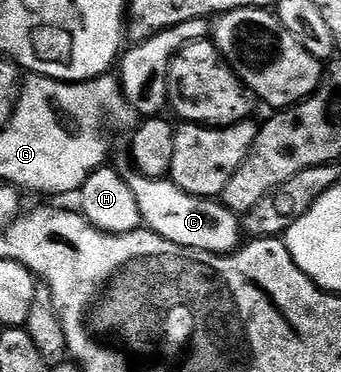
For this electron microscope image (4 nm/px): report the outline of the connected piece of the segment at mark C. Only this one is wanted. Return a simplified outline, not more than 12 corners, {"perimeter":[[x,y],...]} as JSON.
{"perimeter":[[128,178],[143,226],[170,245],[232,253],[244,237],[221,200],[188,195],[172,180]]}

